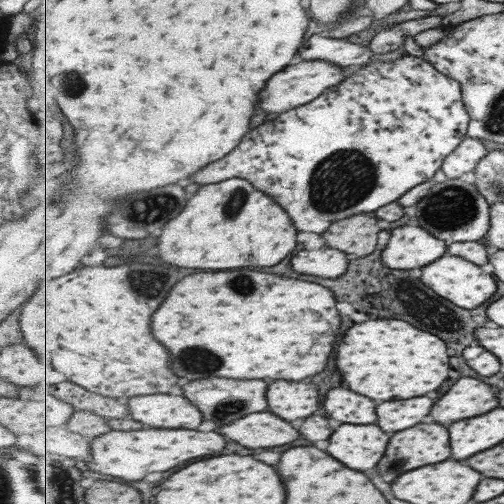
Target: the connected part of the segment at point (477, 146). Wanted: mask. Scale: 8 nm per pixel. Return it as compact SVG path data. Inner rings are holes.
M465 136L458 148L447 156L442 170L446 177L461 178L479 166L479 162L489 154L481 140Z

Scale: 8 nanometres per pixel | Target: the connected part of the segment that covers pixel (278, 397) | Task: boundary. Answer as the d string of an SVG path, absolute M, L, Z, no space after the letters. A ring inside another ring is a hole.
M277 380L271 384L271 410L285 420L299 420L315 414L321 406L321 394L305 382Z

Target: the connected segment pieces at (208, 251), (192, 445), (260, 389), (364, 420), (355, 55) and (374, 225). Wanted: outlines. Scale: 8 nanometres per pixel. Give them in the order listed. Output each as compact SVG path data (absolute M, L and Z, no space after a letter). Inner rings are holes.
M235 178L217 184L201 185L189 204L177 218L162 230L159 238L159 256L173 266L201 268L201 270L233 270L245 266L275 266L293 254L297 246L297 228L285 208L274 197L260 192L249 180Z
M133 430L133 432L109 432L93 442L93 460L89 468L107 476L117 476L125 480L143 480L151 472L169 472L173 468L187 466L187 462L197 458L215 456L225 448L225 440L217 432L199 432L199 430Z
M207 378L189 382L185 386L185 396L201 408L201 412L207 416L207 420L215 422L217 428L233 424L239 418L245 418L253 412L263 412L269 408L267 402L267 388L269 384L265 380L229 380L229 378Z
M333 388L327 396L325 408L331 412L331 418L345 424L373 424L377 422L375 402L363 394L357 394L349 388Z
M323 34L312 35L307 46L299 52L301 61L325 60L341 65L342 68L366 65L373 60L373 49L369 45L356 44L346 39L324 37Z
M363 213L335 222L327 232L321 234L321 238L329 247L341 249L352 257L353 254L362 257L375 252L379 232L387 228L389 221Z

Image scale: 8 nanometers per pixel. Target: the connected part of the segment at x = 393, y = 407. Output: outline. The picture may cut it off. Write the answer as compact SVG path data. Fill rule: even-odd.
M419 396L415 400L393 400L383 402L379 406L379 426L385 432L401 432L413 428L431 414L435 402L427 396Z

